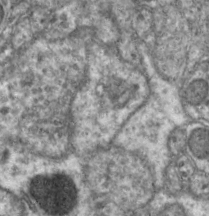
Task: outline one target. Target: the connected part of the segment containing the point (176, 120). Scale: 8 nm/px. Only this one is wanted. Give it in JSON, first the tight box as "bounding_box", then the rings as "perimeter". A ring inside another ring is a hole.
{"bounding_box":[112,40,193,191],"perimeter":[[[137,40],[136,46],[141,57],[142,71],[148,80],[150,94],[145,103],[131,114],[124,123],[115,136],[112,145],[135,153],[145,160],[152,171],[156,191],[165,188],[165,171],[174,158],[168,147],[170,134],[175,129],[183,128],[193,120],[190,119],[183,108],[179,83],[166,79],[158,72],[152,52],[142,40]]]}

